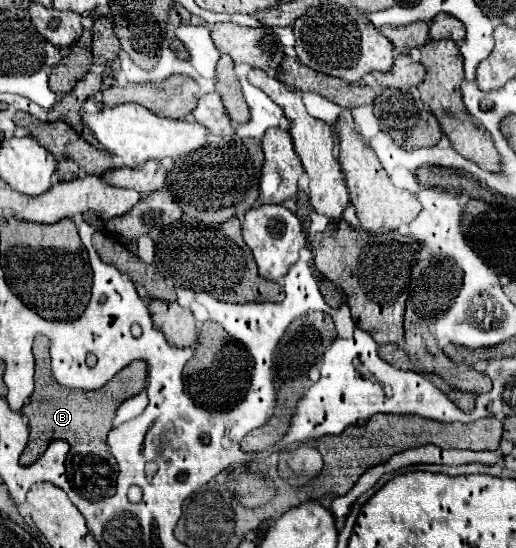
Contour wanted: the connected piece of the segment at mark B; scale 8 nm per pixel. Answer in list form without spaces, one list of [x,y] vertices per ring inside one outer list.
[[[36,336],[34,338],[34,358],[36,358],[36,390],[30,396],[30,402],[22,408],[22,414],[28,418],[30,426],[30,442],[26,450],[20,456],[22,466],[34,464],[38,456],[42,456],[44,448],[52,440],[66,440],[70,444],[68,454],[68,472],[70,472],[70,484],[78,496],[86,500],[104,500],[116,492],[116,476],[118,476],[118,464],[112,460],[112,454],[106,444],[106,436],[112,430],[112,420],[116,416],[118,406],[136,396],[146,388],[146,364],[142,360],[136,360],[128,364],[122,372],[114,376],[104,388],[84,392],[84,390],[68,390],[60,386],[50,370],[50,354],[48,354],[48,338]]]

